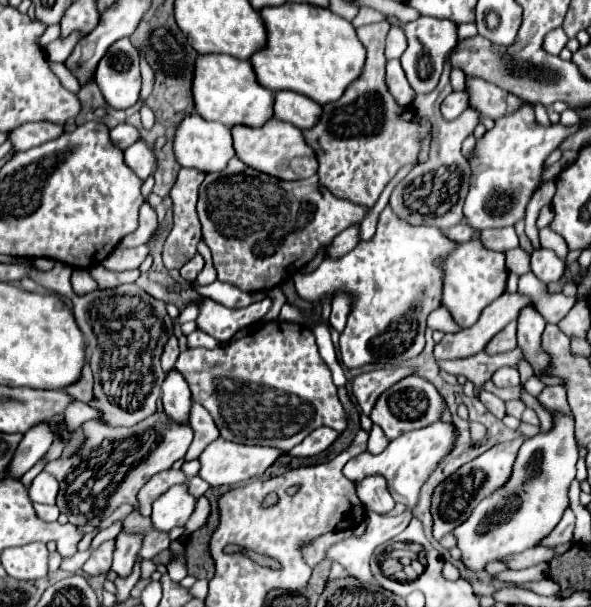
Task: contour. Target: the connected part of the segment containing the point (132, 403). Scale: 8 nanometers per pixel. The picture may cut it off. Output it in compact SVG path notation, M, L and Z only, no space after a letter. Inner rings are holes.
M56 262L56 266L52 270L48 270L44 274L30 274L30 278L36 280L38 284L42 284L44 288L58 292L72 300L72 310L74 310L76 322L78 322L80 330L84 332L88 348L90 348L90 368L94 372L94 396L96 396L92 406L100 408L104 412L104 422L108 422L112 426L134 426L136 422L140 422L156 412L162 382L166 378L166 372L160 366L160 356L164 352L168 338L174 336L174 324L166 312L166 302L150 296L136 284L122 284L122 286L108 288L108 290L98 288L94 292L78 296L72 290L70 274L72 274L72 268L68 264Z

